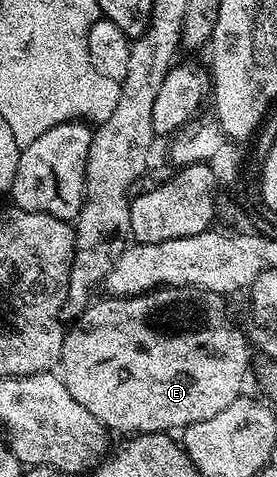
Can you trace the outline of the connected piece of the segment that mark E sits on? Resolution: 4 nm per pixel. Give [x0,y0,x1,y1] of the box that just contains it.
[60,287,250,433]

